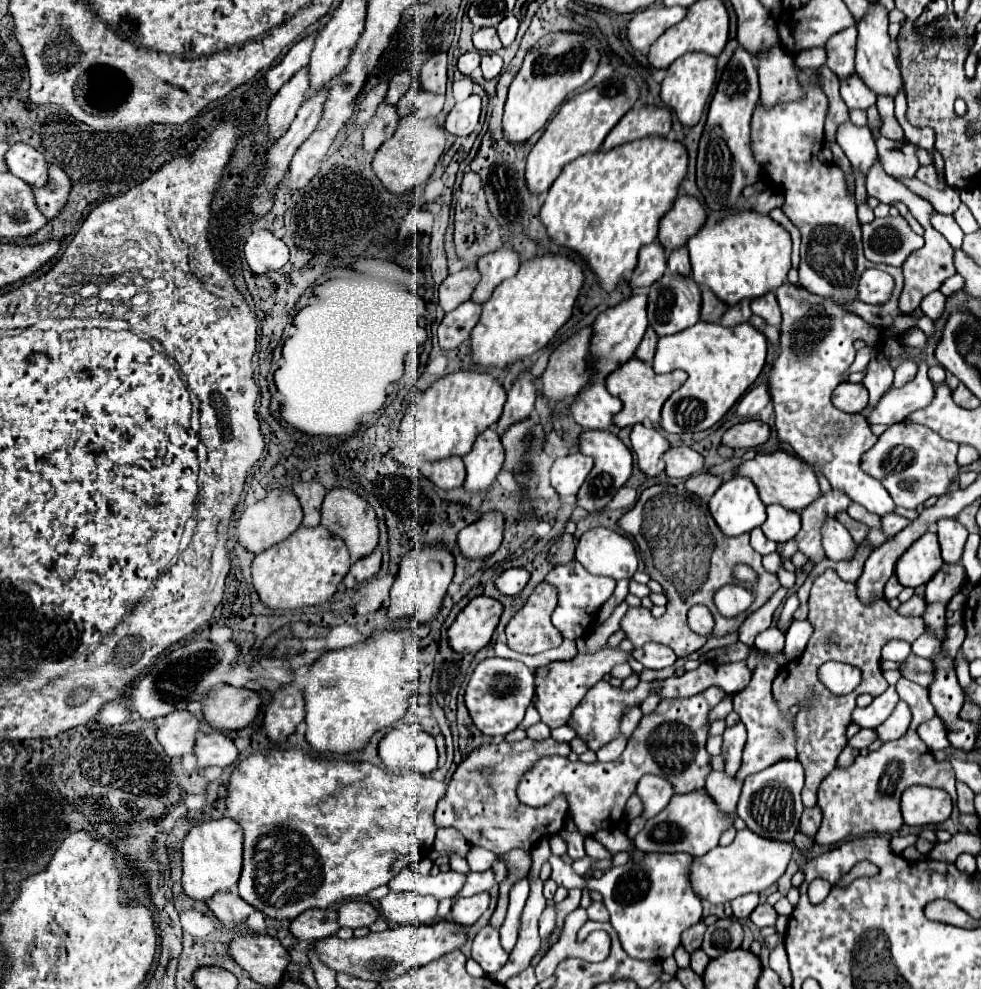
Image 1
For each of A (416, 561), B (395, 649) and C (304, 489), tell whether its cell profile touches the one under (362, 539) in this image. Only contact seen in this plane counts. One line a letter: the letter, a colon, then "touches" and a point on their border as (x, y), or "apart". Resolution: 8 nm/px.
A: apart
B: apart
C: touches (321, 507)

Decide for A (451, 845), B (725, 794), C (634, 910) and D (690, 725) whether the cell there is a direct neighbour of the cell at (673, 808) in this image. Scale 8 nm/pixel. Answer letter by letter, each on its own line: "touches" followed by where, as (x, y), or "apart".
A: apart
B: touches (716, 804)
C: touches (670, 852)
D: touches (689, 791)

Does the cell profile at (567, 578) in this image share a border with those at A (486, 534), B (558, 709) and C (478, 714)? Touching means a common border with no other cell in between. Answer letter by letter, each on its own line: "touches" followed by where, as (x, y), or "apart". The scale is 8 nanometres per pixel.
A: apart
B: touches (562, 660)
C: touches (517, 660)

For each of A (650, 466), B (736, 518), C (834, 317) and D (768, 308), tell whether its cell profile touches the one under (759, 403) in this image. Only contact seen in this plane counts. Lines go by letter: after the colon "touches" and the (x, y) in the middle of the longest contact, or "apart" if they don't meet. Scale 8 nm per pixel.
A: apart
B: apart
C: touches (768, 391)
D: apart

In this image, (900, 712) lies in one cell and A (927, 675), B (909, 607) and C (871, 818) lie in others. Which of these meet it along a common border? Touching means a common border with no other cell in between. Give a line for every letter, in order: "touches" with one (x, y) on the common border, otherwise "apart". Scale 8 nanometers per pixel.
A: apart
B: apart
C: touches (909, 723)

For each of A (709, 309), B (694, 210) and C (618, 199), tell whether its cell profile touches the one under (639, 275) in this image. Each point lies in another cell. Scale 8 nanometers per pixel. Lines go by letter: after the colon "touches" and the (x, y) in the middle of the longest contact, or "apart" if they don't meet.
A: apart
B: touches (662, 245)
C: touches (637, 256)

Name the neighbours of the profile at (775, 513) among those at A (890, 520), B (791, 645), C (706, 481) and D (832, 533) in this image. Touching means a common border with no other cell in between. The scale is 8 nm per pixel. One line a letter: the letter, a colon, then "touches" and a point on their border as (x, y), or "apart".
A: apart
B: apart
C: apart
D: apart

